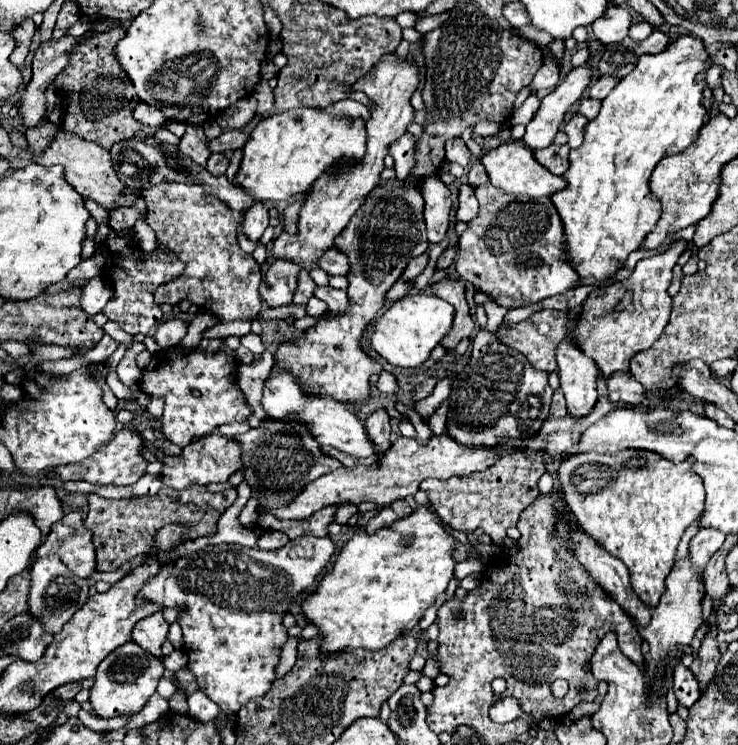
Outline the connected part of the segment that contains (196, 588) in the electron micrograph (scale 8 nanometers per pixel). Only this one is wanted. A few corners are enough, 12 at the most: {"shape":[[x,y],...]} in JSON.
{"shape":[[216,544],[138,594],[180,606],[188,670],[224,714],[266,696],[284,614],[336,544]]}

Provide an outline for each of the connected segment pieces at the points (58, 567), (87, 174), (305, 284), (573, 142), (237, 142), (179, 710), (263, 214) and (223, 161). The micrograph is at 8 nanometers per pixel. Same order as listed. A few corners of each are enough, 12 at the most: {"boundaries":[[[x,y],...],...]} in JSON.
{"boundaries":[[[54,558],[32,566],[28,612],[58,632],[90,582]],[[58,130],[38,164],[62,164],[108,212],[124,198],[110,152]],[[306,272],[300,276],[296,304],[306,304],[316,292],[314,280]],[[576,114],[564,128],[568,144],[578,148],[584,140],[586,118]],[[226,130],[208,140],[210,152],[242,148],[248,136]],[[184,694],[168,700],[170,710],[176,714],[188,714],[188,702]],[[262,202],[250,208],[244,234],[258,242],[270,224],[268,208]],[[212,154],[206,170],[212,176],[222,176],[228,168],[224,154]]]}

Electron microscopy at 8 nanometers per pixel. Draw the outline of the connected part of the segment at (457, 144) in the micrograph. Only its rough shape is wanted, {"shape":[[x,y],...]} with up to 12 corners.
{"shape":[[460,138],[446,142],[446,160],[466,168],[470,150]]}

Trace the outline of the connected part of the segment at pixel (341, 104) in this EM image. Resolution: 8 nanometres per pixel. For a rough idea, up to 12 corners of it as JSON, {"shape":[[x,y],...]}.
{"shape":[[349,98],[323,110],[333,116],[370,118],[366,106]]}

